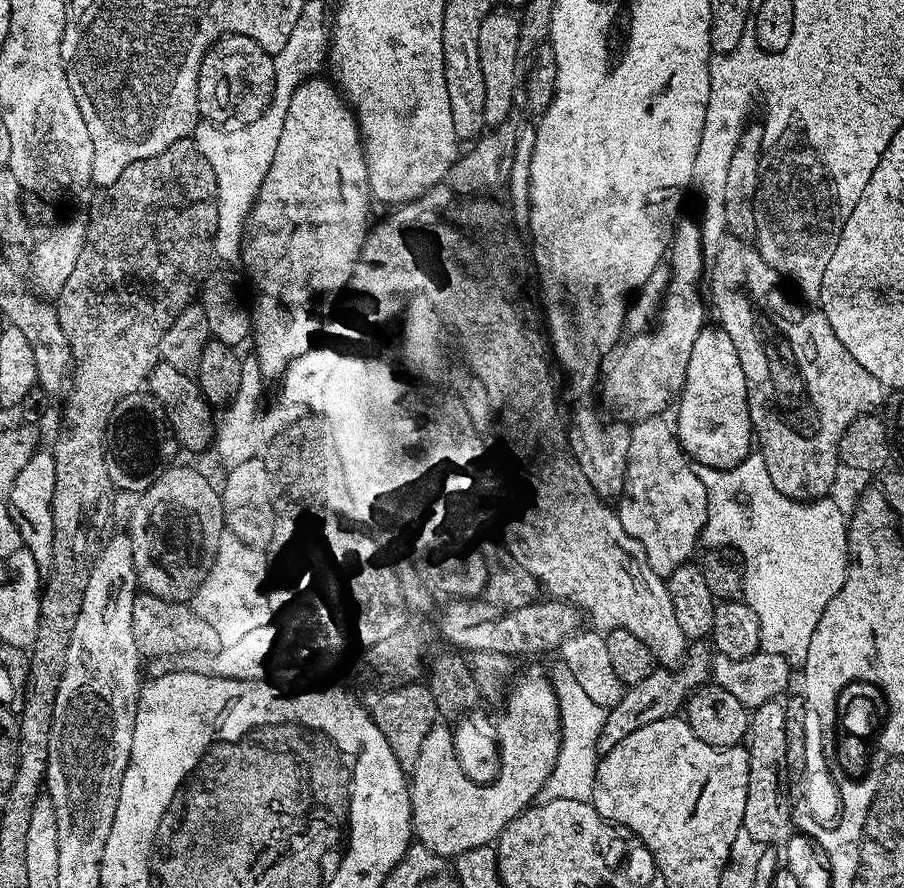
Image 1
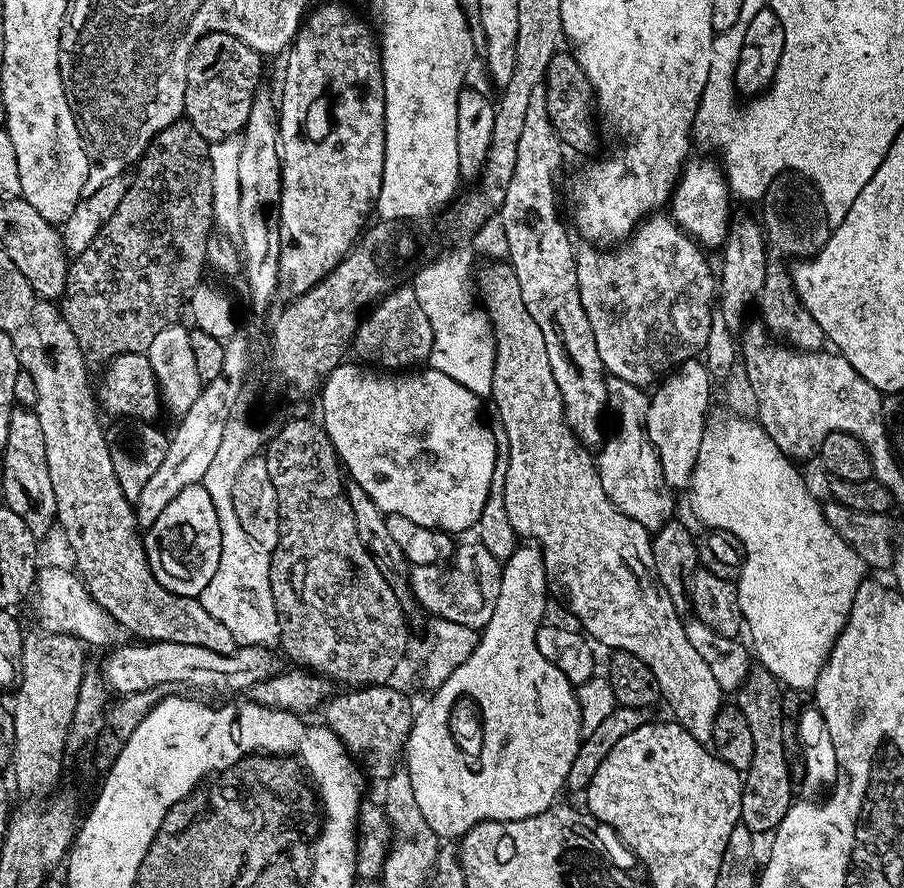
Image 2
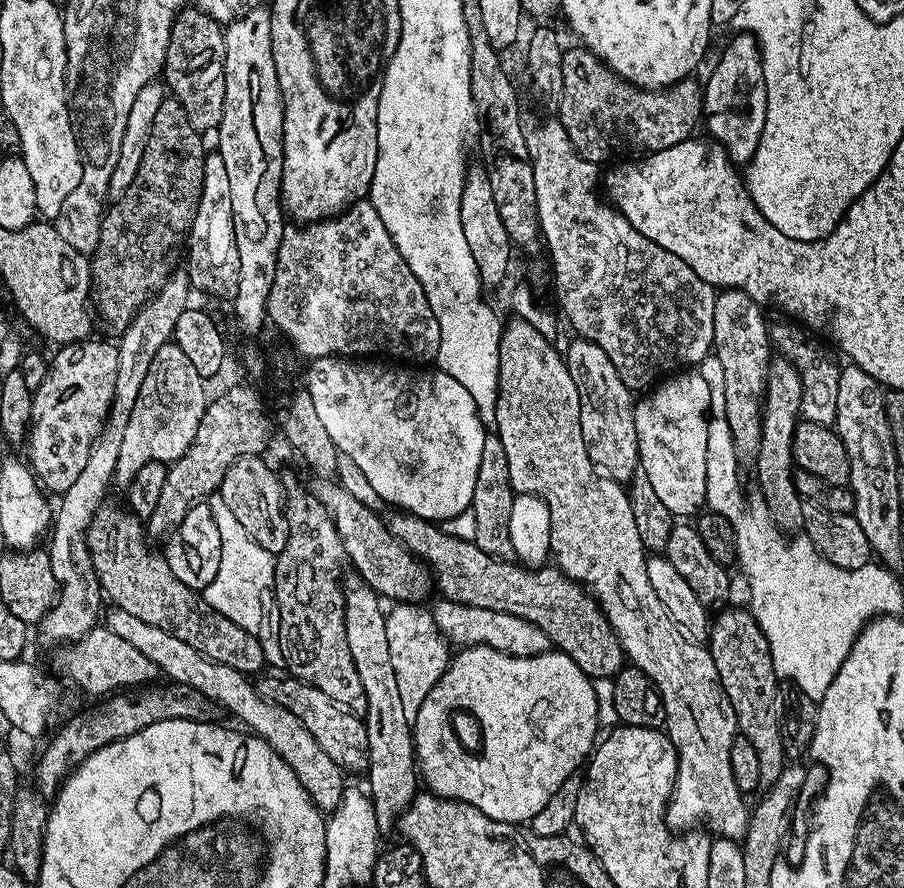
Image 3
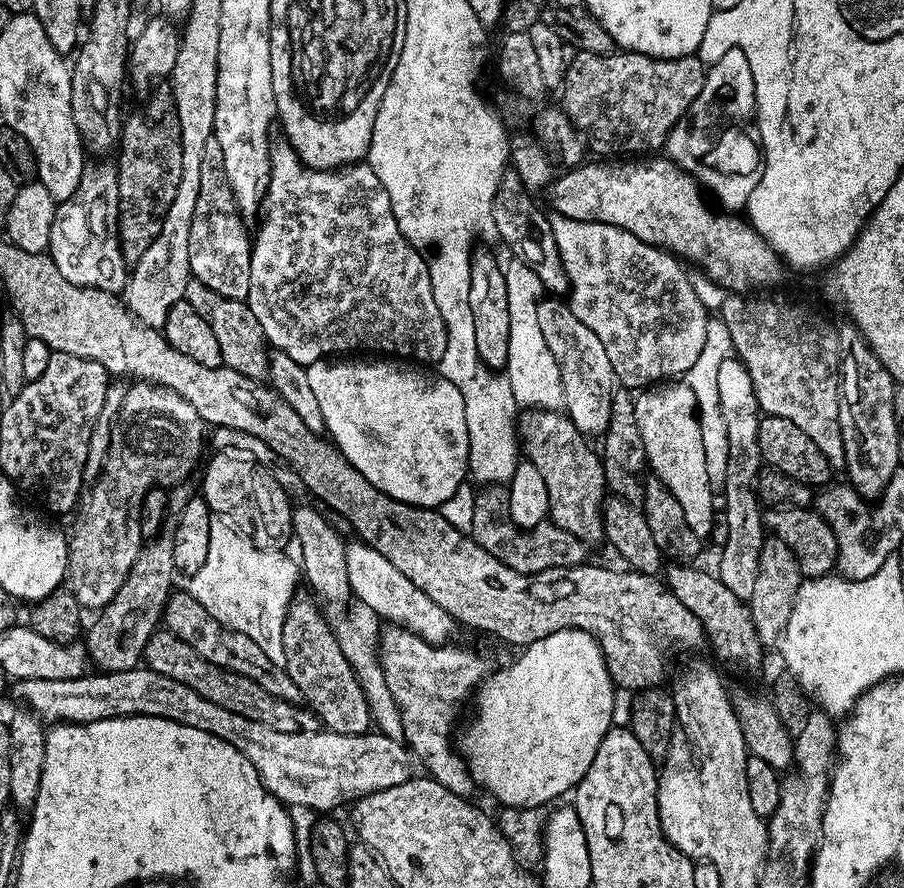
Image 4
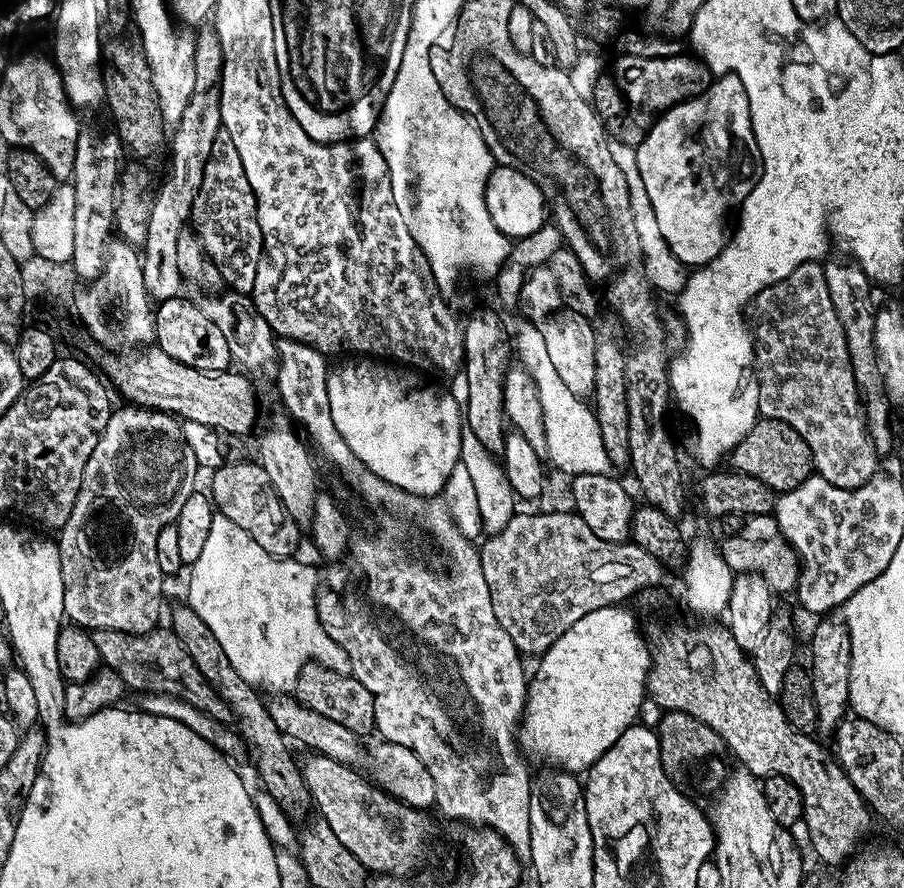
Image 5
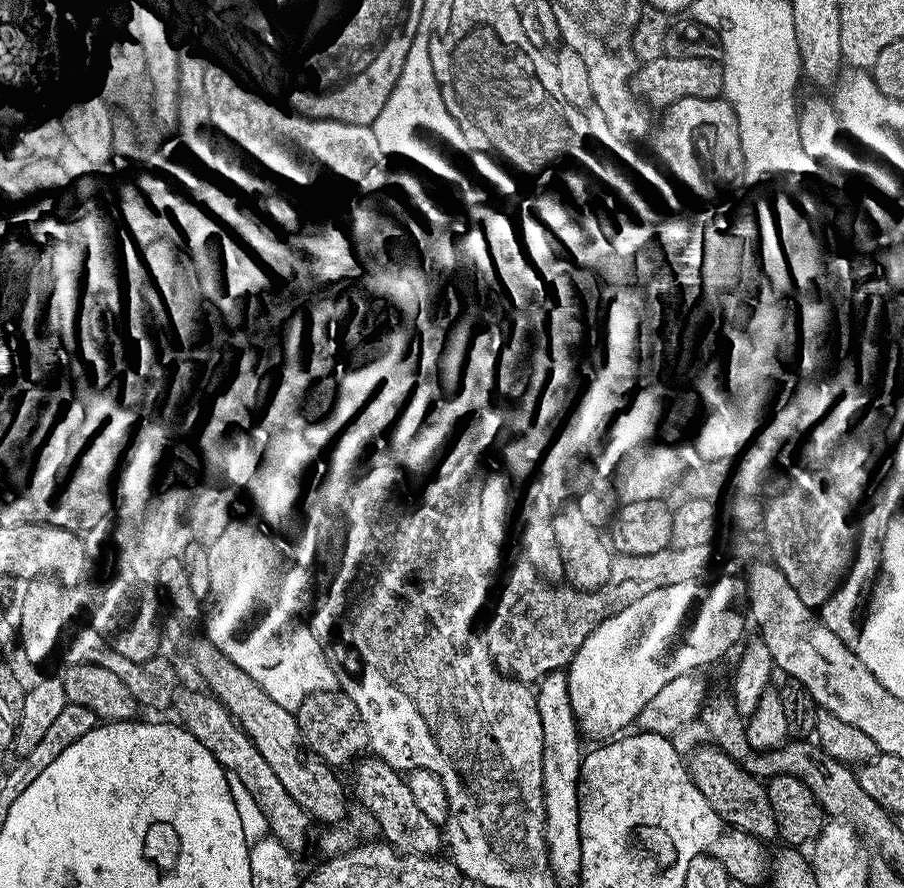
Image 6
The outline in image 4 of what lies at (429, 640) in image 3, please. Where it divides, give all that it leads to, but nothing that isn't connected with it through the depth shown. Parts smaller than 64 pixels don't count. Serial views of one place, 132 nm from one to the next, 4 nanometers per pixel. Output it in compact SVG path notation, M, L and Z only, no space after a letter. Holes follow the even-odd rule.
M355 603L356 613L346 612L347 609L339 609L329 615L329 624L342 646L342 654L350 662L350 666L356 671L356 677L360 679L364 687L364 697L367 700L368 709L371 712L373 725L381 735L388 736L392 740L403 741L404 727L402 726L400 712L393 702L393 695L386 686L384 672L380 669L379 648L382 635L381 618L376 611L370 609L365 603Z

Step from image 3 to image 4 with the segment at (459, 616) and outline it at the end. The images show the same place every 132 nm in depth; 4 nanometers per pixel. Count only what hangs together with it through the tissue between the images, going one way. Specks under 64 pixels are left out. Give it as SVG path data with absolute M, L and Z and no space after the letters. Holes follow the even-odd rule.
M352 538L352 541L349 539L345 543L344 553L346 554L346 574L350 578L352 596L376 611L381 621L400 628L408 628L426 642L438 645L445 643L451 637L448 635L452 631L457 631L458 625L452 616L446 614L446 610L442 610L442 606L438 606L434 598L422 594L422 590L418 590L418 586L414 586L414 582L410 582L410 578L402 574L402 570L390 566L390 562L386 562L386 558L378 554L378 550L374 550L359 538Z

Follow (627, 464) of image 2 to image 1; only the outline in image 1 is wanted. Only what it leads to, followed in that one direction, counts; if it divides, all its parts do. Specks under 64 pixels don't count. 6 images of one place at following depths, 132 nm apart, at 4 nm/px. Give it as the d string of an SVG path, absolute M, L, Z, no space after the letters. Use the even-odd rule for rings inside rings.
M663 415L649 420L639 420L631 427L632 441L629 448L628 474L625 477L623 497L618 504L618 515L626 534L642 542L650 566L662 577L670 577L683 564L689 563L696 552L696 543L702 540L704 523L708 517L706 486L698 478L693 461L680 446L671 423Z

